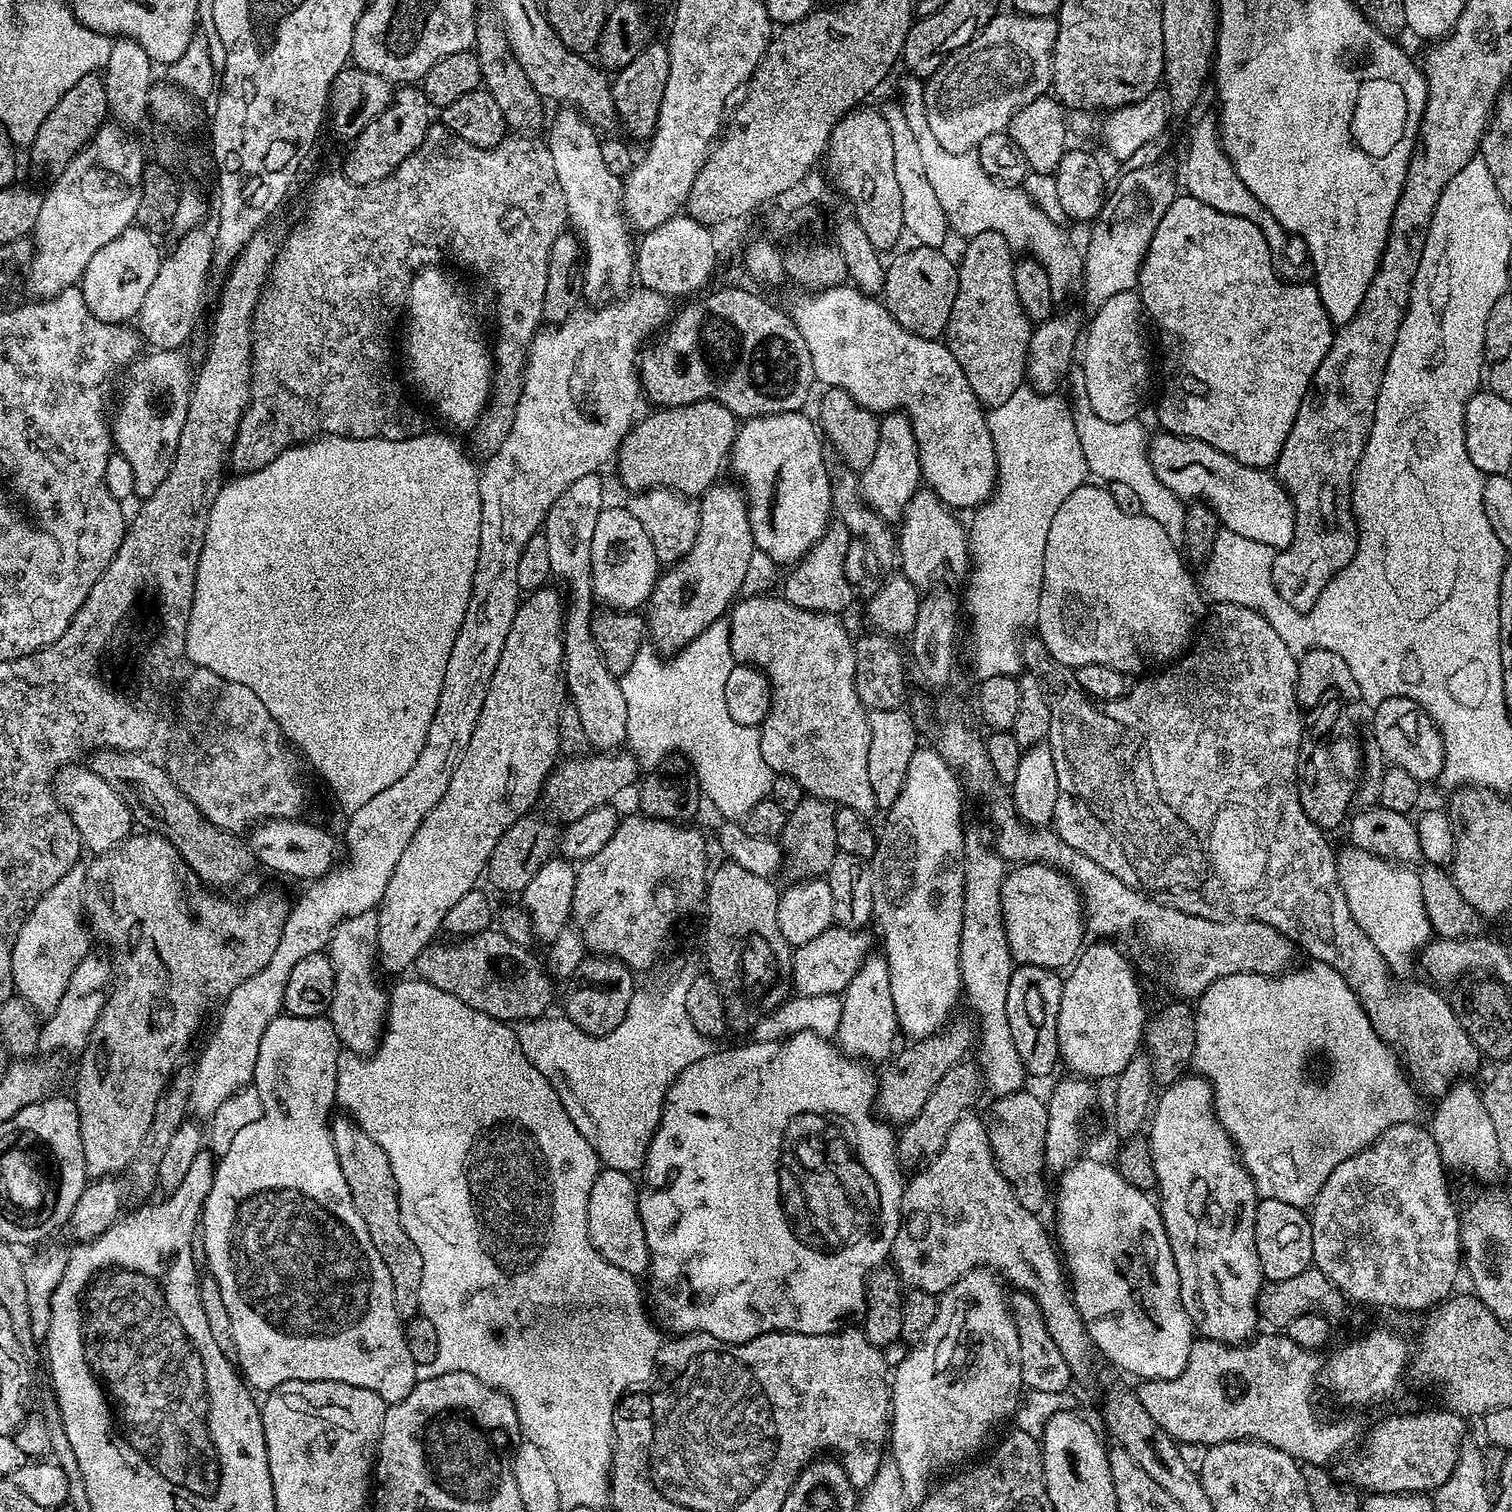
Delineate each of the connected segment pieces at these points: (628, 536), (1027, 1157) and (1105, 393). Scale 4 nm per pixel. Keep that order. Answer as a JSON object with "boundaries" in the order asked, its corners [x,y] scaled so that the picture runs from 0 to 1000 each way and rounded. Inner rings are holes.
{"boundaries":[[[[400,335],[393,348],[393,358],[390,361],[392,370],[392,394],[397,400],[407,403],[421,403],[428,400],[431,388],[435,383],[435,371],[433,358],[427,353],[427,348],[417,340],[414,335]],[[423,399],[423,400],[423,400]]],[[[681,721],[669,722],[662,725],[658,728],[656,736],[652,738],[653,752],[659,771],[662,776],[668,782],[673,795],[679,798],[679,800],[690,802],[690,796],[694,794],[694,783],[690,781],[692,773],[690,771],[690,759],[692,758],[692,742],[693,741],[693,731]]],[[[747,192],[742,194],[737,194],[731,202],[726,204],[728,212],[722,214],[725,220],[728,220],[728,225],[722,225],[720,231],[716,231],[716,243],[718,247],[718,261],[721,261],[722,272],[726,274],[731,279],[745,279],[752,277],[751,272],[757,265],[757,259],[759,257],[759,230],[757,228],[757,220],[754,218],[754,209],[757,208],[757,202],[754,200],[753,192]]]]}

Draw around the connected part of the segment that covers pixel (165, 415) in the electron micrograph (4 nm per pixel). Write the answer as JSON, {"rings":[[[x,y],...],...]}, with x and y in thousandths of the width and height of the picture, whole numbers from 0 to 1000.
{"rings":[[[101,231],[99,233],[99,235],[93,235],[89,239],[87,249],[82,257],[82,263],[77,273],[73,275],[76,298],[86,305],[89,310],[89,324],[93,329],[101,328],[114,310],[118,290],[120,287],[120,279],[123,279],[124,261],[127,259],[128,251],[128,244],[124,244],[121,232]]]}

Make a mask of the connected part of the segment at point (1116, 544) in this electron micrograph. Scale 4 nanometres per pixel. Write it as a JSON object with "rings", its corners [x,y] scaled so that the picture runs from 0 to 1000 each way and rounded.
{"rings":[[[718,319],[700,335],[700,340],[697,340],[697,345],[694,345],[694,353],[692,356],[692,366],[690,367],[690,382],[689,382],[689,393],[687,398],[687,409],[684,413],[688,423],[692,429],[692,431],[700,439],[711,443],[716,440],[731,440],[740,444],[751,446],[763,439],[771,439],[778,436],[786,428],[798,405],[798,397],[792,382],[788,381],[786,374],[782,367],[779,360],[774,357],[771,351],[763,343],[756,340],[745,340],[741,337],[739,332],[733,326],[732,322],[725,319]]]}

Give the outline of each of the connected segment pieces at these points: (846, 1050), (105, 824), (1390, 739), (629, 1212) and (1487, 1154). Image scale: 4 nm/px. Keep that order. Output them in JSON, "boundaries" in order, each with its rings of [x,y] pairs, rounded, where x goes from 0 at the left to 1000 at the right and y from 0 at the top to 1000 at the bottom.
{"boundaries":[[[[575,631],[557,657],[556,675],[552,688],[556,696],[563,698],[564,701],[585,702],[591,698],[593,692],[593,685],[594,686],[594,678],[591,660],[589,657],[587,636],[584,632]]],[[[55,505],[44,505],[37,512],[36,517],[37,529],[46,538],[49,546],[52,546],[54,559],[59,564],[65,565],[79,558],[84,553],[88,552],[89,538],[79,524],[70,515],[60,511]]],[[[918,459],[910,468],[907,474],[906,485],[911,489],[916,503],[922,507],[927,507],[938,517],[952,517],[955,506],[955,491],[952,481],[946,475],[946,472],[938,464],[929,460]]],[[[397,772],[393,784],[390,784],[390,798],[388,798],[388,811],[390,813],[390,821],[403,837],[409,837],[410,841],[423,845],[429,841],[430,827],[423,808],[422,785],[417,777],[411,774]]],[[[964,716],[952,726],[950,736],[947,738],[946,748],[951,758],[952,765],[958,773],[964,772],[966,775],[974,775],[979,780],[984,780],[990,774],[993,774],[992,761],[991,761],[991,750],[988,750],[988,742],[985,742],[985,737],[983,737],[981,726],[978,719],[971,717],[974,716]]]]}

